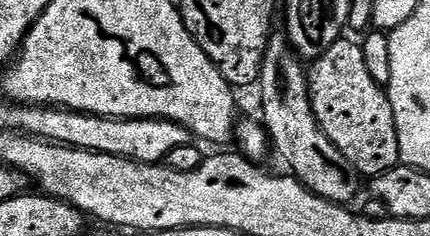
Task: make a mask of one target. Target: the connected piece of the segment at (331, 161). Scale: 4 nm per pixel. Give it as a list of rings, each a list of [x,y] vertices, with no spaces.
[[[273,32],[268,39],[259,89],[260,105],[264,108],[262,124],[268,130],[268,140],[274,153],[288,164],[287,172],[314,195],[336,205],[351,206],[351,201],[360,193],[361,178],[344,158],[342,151],[338,151],[338,147],[334,147],[334,143],[330,143],[322,131],[310,99],[308,69],[296,50],[288,44],[288,38],[283,32]]]

